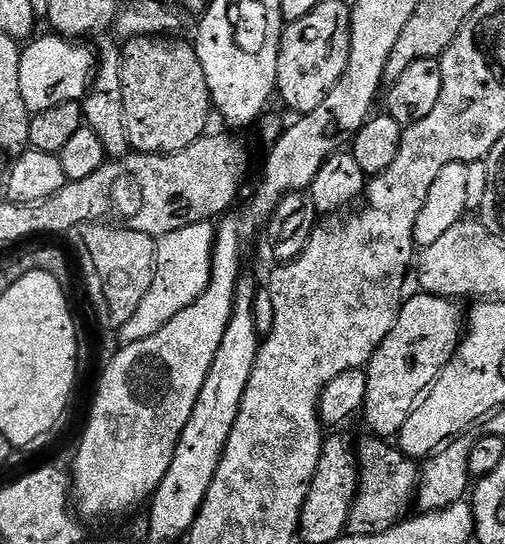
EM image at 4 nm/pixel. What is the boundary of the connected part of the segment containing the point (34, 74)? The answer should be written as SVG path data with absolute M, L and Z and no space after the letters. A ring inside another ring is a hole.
M48 34L42 40L34 39L21 53L19 66L19 90L23 94L23 102L30 113L36 114L43 110L51 110L51 106L76 104L84 101L90 83L95 75L95 56L85 48L80 48L80 43L69 38L62 38L56 34Z

